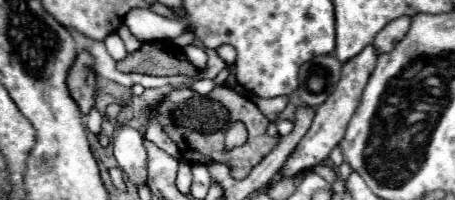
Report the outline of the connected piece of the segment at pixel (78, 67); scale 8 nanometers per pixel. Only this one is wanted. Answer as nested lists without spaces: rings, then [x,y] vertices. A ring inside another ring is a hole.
[[[80,51],[70,73],[68,73],[68,89],[74,101],[80,105],[80,111],[86,115],[98,95],[96,73],[94,73],[94,57],[88,51]]]

